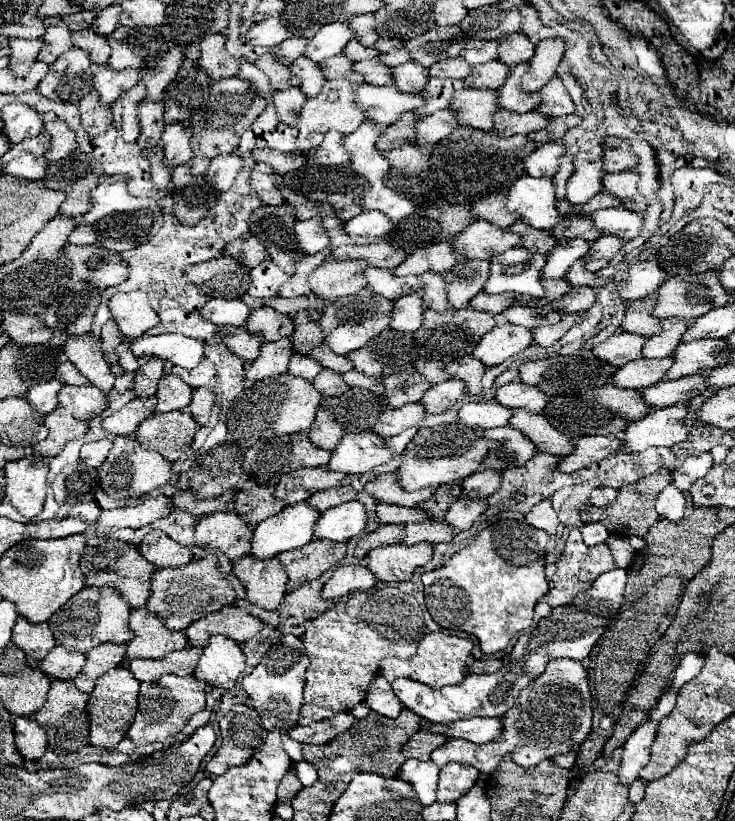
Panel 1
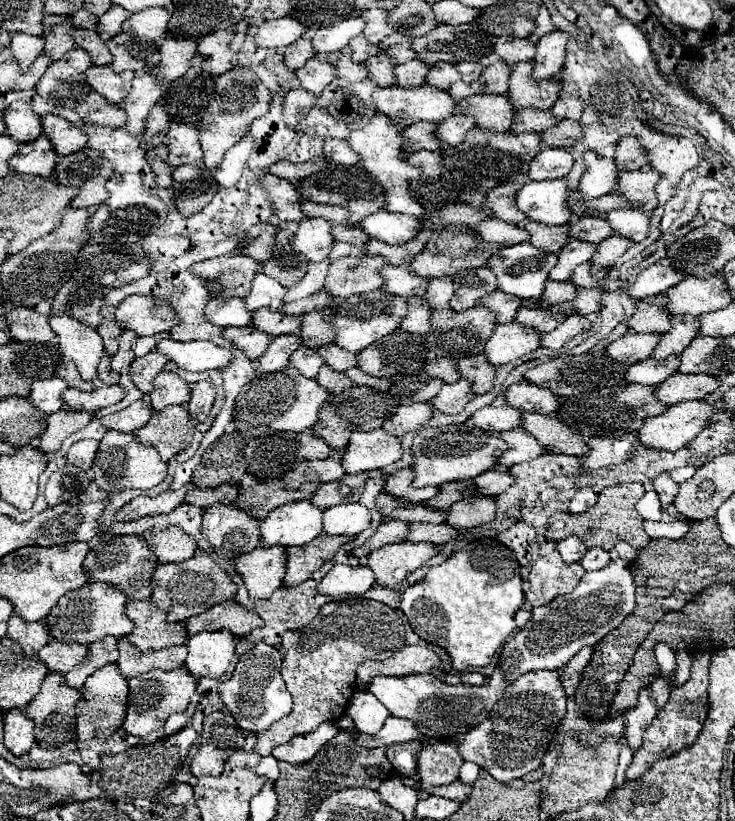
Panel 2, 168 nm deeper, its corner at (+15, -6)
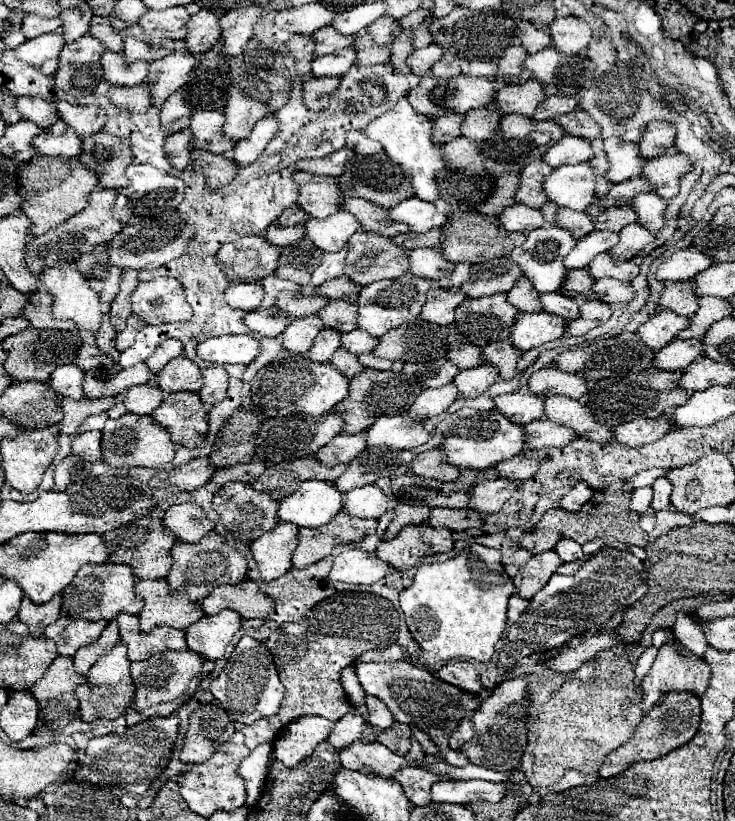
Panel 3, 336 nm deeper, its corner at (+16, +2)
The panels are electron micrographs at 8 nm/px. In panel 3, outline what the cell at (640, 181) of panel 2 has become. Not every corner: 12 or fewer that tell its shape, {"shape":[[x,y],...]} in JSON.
{"shape":[[654,158],[644,176],[664,200],[680,192],[684,160]]}

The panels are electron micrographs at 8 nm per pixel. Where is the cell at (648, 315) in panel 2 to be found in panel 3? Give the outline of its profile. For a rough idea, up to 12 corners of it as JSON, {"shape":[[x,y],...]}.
{"shape":[[690,280],[666,282],[660,308],[692,318],[698,308]]}

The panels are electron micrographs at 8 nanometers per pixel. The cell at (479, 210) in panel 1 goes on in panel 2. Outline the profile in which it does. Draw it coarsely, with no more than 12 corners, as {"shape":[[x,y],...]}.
{"shape":[[521,184],[497,186],[485,196],[483,208],[507,224],[521,224],[513,196]]}

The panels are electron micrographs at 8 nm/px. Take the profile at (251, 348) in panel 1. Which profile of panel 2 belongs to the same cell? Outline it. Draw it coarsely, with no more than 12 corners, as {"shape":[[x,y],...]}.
{"shape":[[249,326],[223,330],[249,360],[257,360],[271,338]]}

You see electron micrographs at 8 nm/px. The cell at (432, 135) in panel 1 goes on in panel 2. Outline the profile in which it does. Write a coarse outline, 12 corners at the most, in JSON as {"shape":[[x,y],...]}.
{"shape":[[453,114],[437,124],[441,144],[461,144],[475,126],[471,116]]}

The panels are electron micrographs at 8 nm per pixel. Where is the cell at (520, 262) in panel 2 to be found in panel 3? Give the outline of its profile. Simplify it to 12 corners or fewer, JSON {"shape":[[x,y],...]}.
{"shape":[[558,224],[528,232],[508,258],[540,294],[568,278],[578,240]]}

